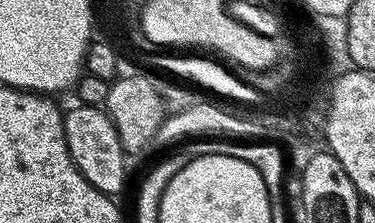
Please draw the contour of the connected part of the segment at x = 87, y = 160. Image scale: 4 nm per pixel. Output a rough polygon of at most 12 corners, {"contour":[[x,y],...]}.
{"contour":[[103,107],[63,113],[86,182],[119,197],[126,153]]}

